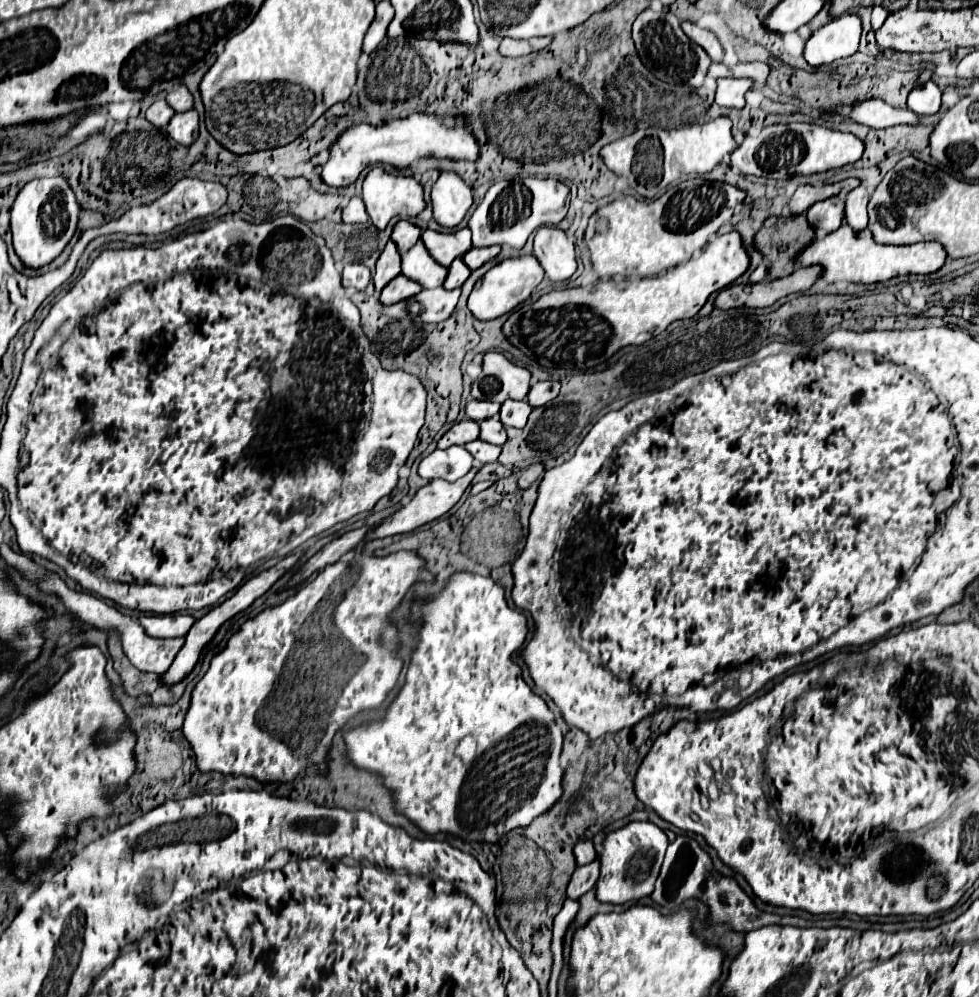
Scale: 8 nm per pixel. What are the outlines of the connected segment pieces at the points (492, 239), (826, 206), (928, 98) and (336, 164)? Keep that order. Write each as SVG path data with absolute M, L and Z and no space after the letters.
M515 177L499 181L487 191L485 199L479 203L479 207L469 219L469 229L473 231L473 247L511 245L515 249L521 249L537 227L561 223L563 217L567 215L567 207L569 207L569 187L557 179Z
M835 195L831 199L819 201L809 207L807 219L809 219L811 227L815 227L815 233L819 239L841 227L843 219L845 219L843 203L845 203L845 195Z
M929 81L921 87L915 87L911 93L909 93L909 99L907 99L907 105L917 113L917 115L933 115L939 111L941 107L941 91L939 87Z
M411 113L405 119L393 119L379 127L359 123L343 131L331 145L331 155L325 165L321 165L321 181L331 187L347 187L357 181L361 171L369 165L387 163L395 169L407 169L411 163L423 157L453 159L453 161L475 161L479 159L479 143L471 133L469 125L461 121L459 125L447 127L443 115L431 113Z

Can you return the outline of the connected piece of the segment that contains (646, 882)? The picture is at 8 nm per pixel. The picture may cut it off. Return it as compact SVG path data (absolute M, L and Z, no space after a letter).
M635 821L625 825L621 831L605 835L603 851L599 853L601 869L595 883L595 897L601 903L623 905L627 901L639 901L653 893L655 879L659 875L663 855L667 849L667 835L653 823Z

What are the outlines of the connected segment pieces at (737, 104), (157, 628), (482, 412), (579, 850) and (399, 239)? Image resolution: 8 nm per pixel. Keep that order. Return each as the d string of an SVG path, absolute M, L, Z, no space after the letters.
M733 77L719 79L715 101L723 107L741 109L745 107L745 93L751 89L751 85L753 85L751 79L733 79Z
M147 615L141 625L147 635L155 637L185 637L195 619L191 615Z
M471 401L465 411L471 421L479 423L479 421L495 417L499 413L499 407L501 407L499 403L491 403L491 401Z
M579 841L575 845L573 853L575 853L575 859L577 859L579 865L587 865L587 863L595 861L595 857L597 857L597 851L595 851L595 847L593 847L591 841Z
M399 221L395 225L395 229L393 229L393 235L391 235L391 239L395 241L395 245L397 245L401 255L405 251L409 251L419 241L419 237L421 237L421 229L411 225L411 223L407 223L407 221Z

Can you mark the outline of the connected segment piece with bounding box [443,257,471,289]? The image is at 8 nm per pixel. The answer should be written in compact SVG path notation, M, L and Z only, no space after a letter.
M459 257L459 259L455 259L455 261L451 263L451 267L449 267L449 275L447 275L443 287L445 287L445 289L461 287L461 285L467 281L469 275L471 275L471 269L469 269L469 267L463 263L463 259Z

